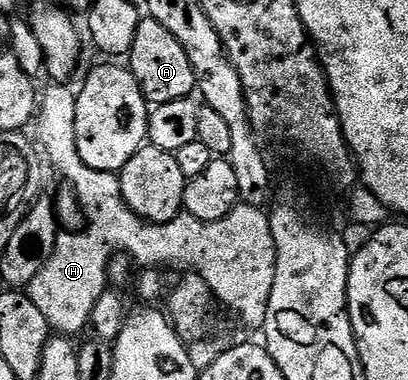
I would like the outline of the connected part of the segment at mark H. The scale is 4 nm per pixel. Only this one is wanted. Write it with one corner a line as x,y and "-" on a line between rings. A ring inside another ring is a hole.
53,82
52,87
43,88
38,99
38,123
40,119
39,146
43,154
56,166
58,174
64,178
63,182
75,190
80,201
80,210
84,213
86,226
75,233
61,233
56,236
54,253
50,261
42,269
38,277
29,283
26,294
38,305
42,317
46,317
49,328
64,337
76,337
80,330
87,328
92,322
94,305
98,305
98,297
109,290
108,265
119,254
127,255
129,260
141,263
144,269
165,269
164,267
185,267
188,273
195,273
210,285
212,294
221,304
224,303
248,327
263,328
266,321
266,309
270,305
270,293
274,289
276,276
276,246
270,229
270,218
261,208
251,207
239,202
236,207
222,221
198,221
198,217
181,213
174,217
174,221
165,223
147,223
138,213
126,205
120,194
119,174
110,171
90,169
82,161
78,153
78,141
74,133
76,120
77,92
71,91
71,86

